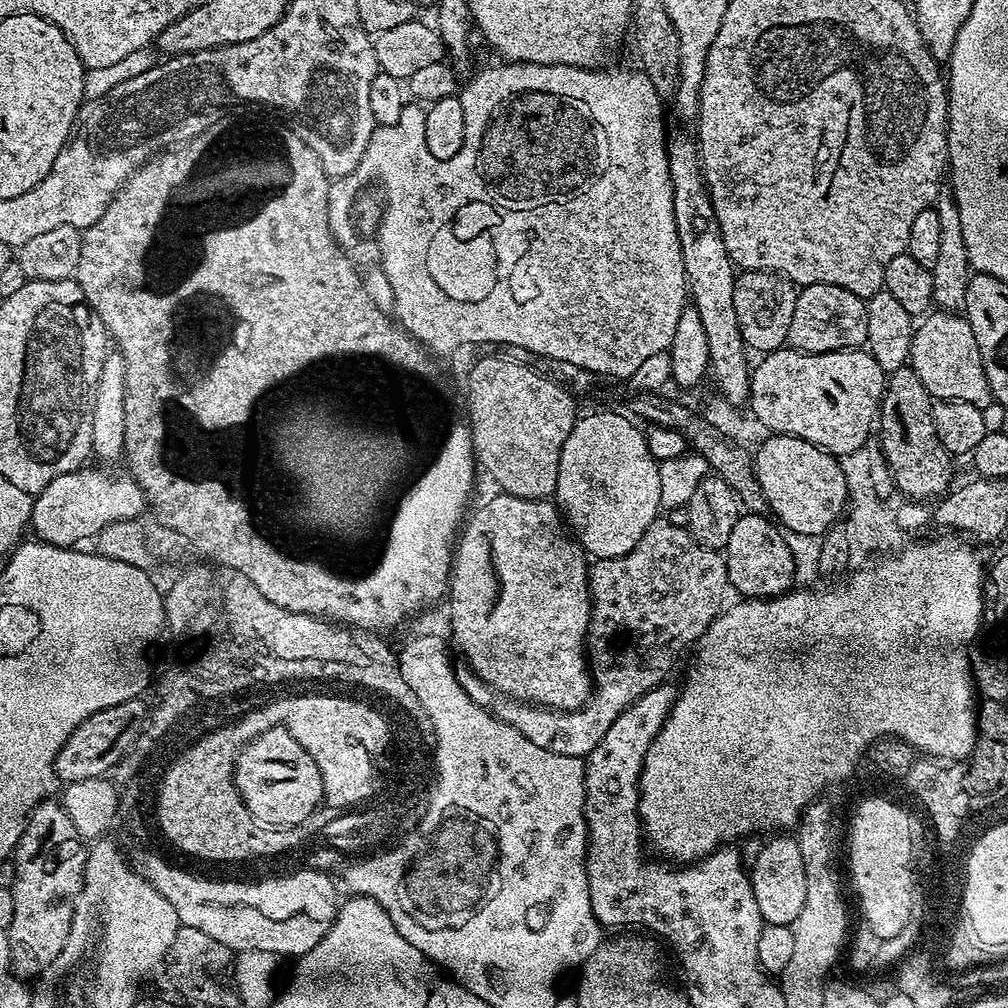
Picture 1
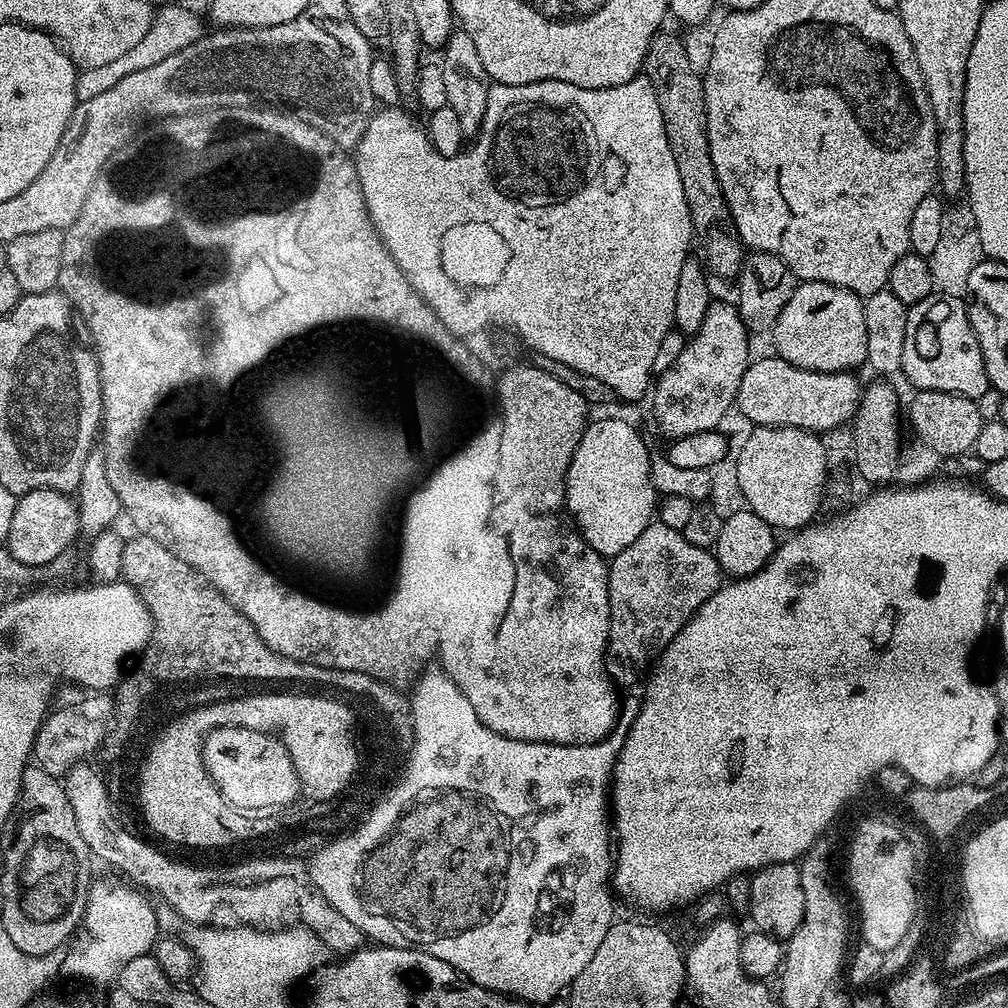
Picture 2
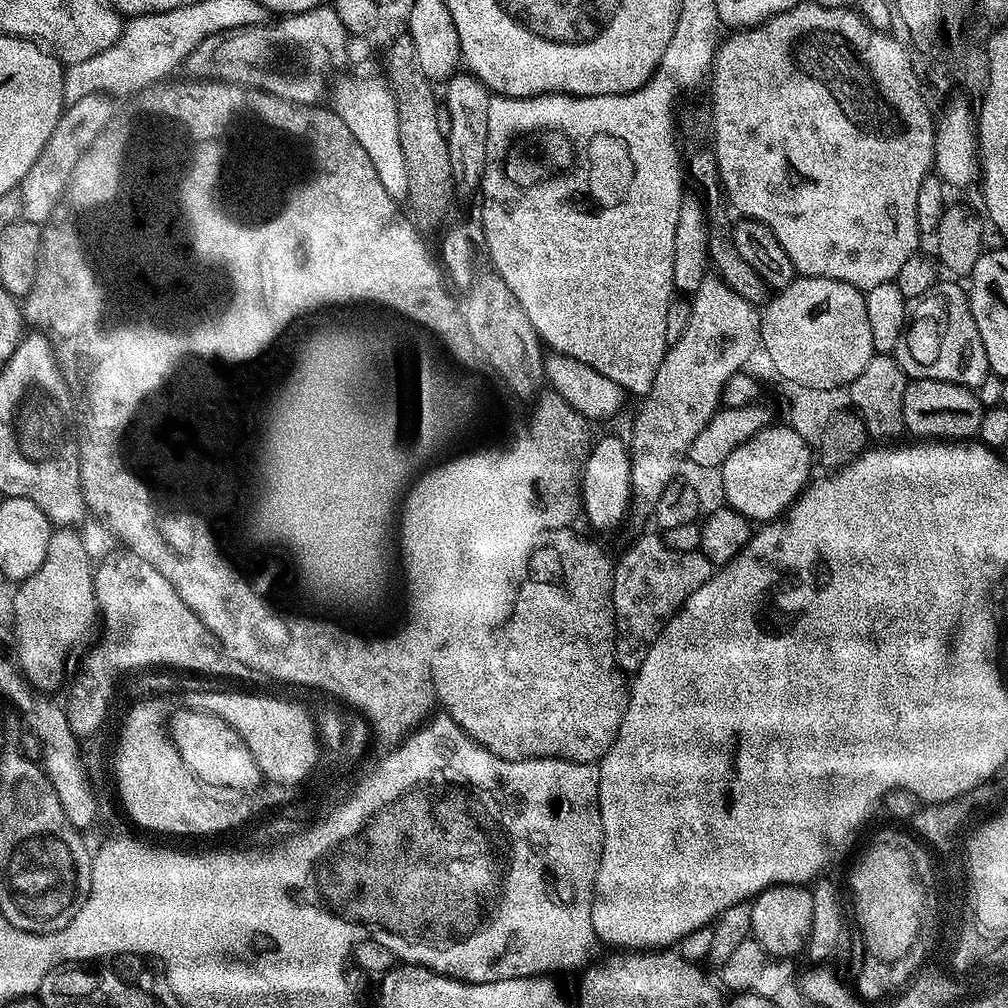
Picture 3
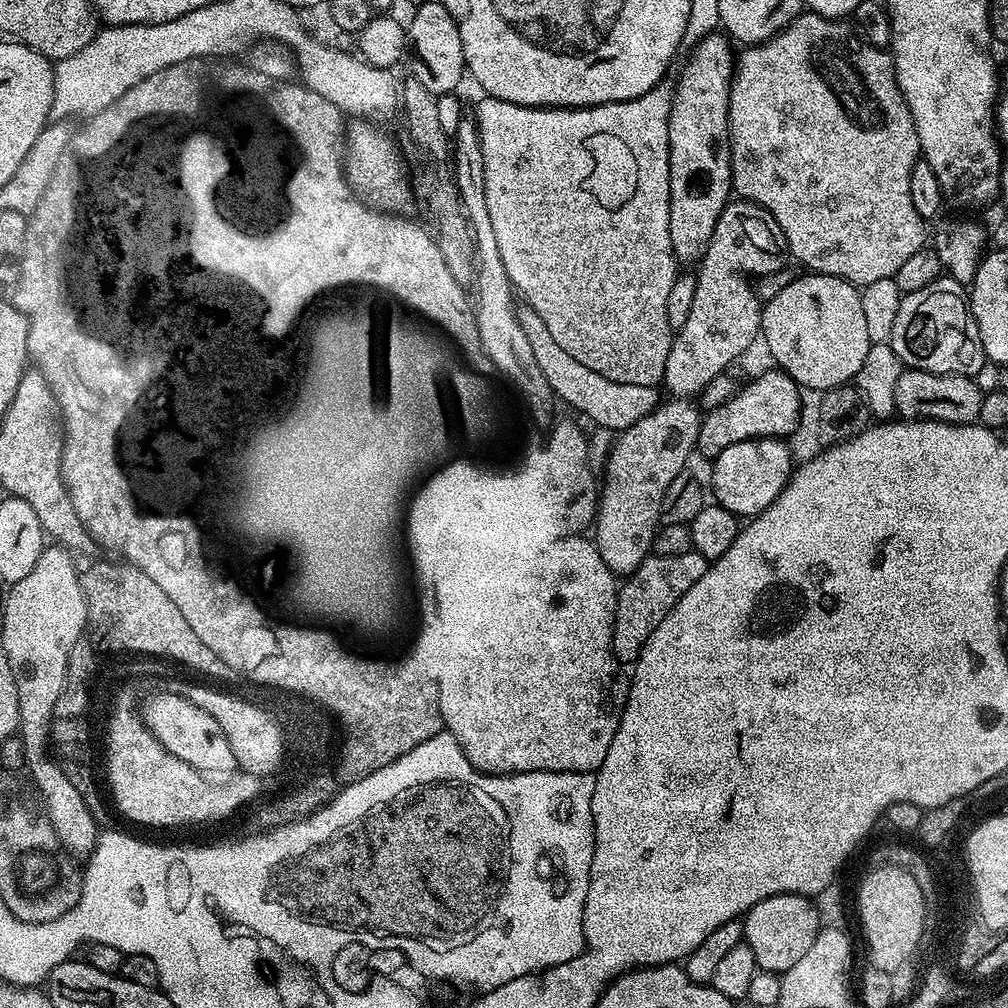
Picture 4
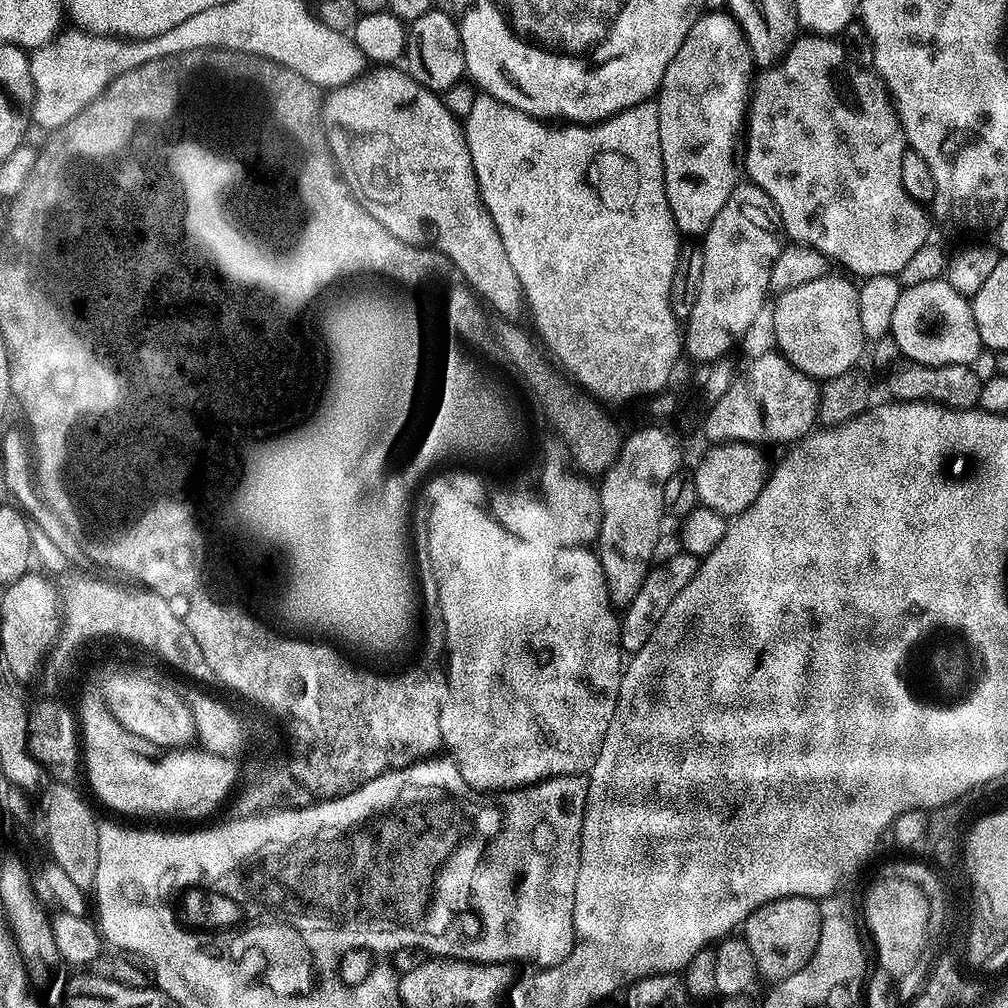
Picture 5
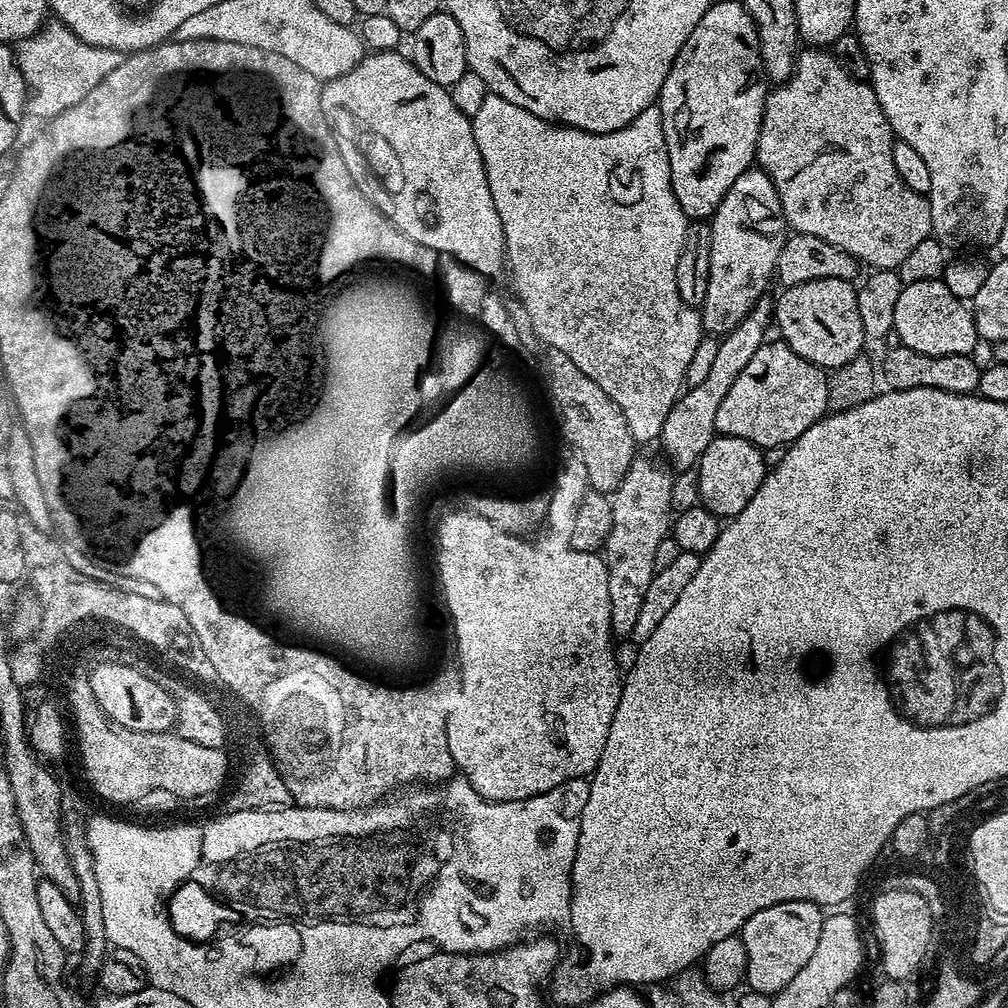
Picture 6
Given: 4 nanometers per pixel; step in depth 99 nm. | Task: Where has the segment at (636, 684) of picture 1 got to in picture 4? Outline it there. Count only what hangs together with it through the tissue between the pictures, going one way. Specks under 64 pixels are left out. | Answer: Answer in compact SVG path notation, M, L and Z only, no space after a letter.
M694 550L673 556L649 554L631 576L619 585L616 620L612 623L612 649L621 665L635 665L646 638L650 638L658 622L662 622L662 618L670 614L682 594L686 594L686 590L690 590L690 586L694 586L694 582L698 582L702 574L706 574L709 563L706 557Z

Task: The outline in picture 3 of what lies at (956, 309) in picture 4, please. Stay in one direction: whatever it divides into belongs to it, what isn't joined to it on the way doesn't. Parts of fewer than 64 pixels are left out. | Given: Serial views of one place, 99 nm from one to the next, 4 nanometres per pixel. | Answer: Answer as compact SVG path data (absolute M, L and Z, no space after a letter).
M938 282L911 305L904 339L894 356L906 376L914 380L954 382L973 390L980 390L990 380L986 346L982 346L982 334L978 334L968 305L968 292L956 284Z

